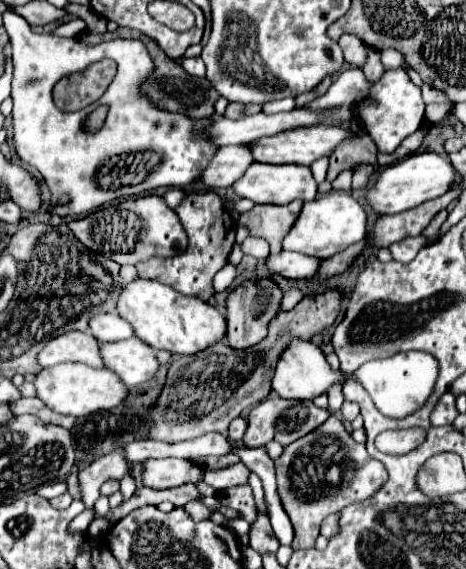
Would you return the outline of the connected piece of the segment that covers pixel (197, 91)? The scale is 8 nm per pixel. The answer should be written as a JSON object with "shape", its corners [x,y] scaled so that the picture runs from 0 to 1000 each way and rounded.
{"shape":[[[251,49],[247,56],[230,56],[230,60],[212,63],[212,67],[217,67],[217,70],[230,70],[230,67],[307,67],[307,74],[311,74],[311,81],[324,88],[324,102],[328,102],[328,109],[333,109],[333,116],[337,116],[328,137],[320,137],[320,141],[311,144],[307,162],[311,162],[341,190],[367,193],[367,197],[393,197],[393,200],[406,200],[410,207],[440,207],[440,204],[453,204],[453,200],[461,197],[461,179],[466,179],[470,165],[466,165],[466,158],[453,151],[453,144],[448,144],[444,137],[418,137],[418,134],[401,130],[401,127],[393,123],[393,116],[380,112],[371,102],[363,102],[333,70],[307,63],[298,53],[281,53],[281,49]]]}

